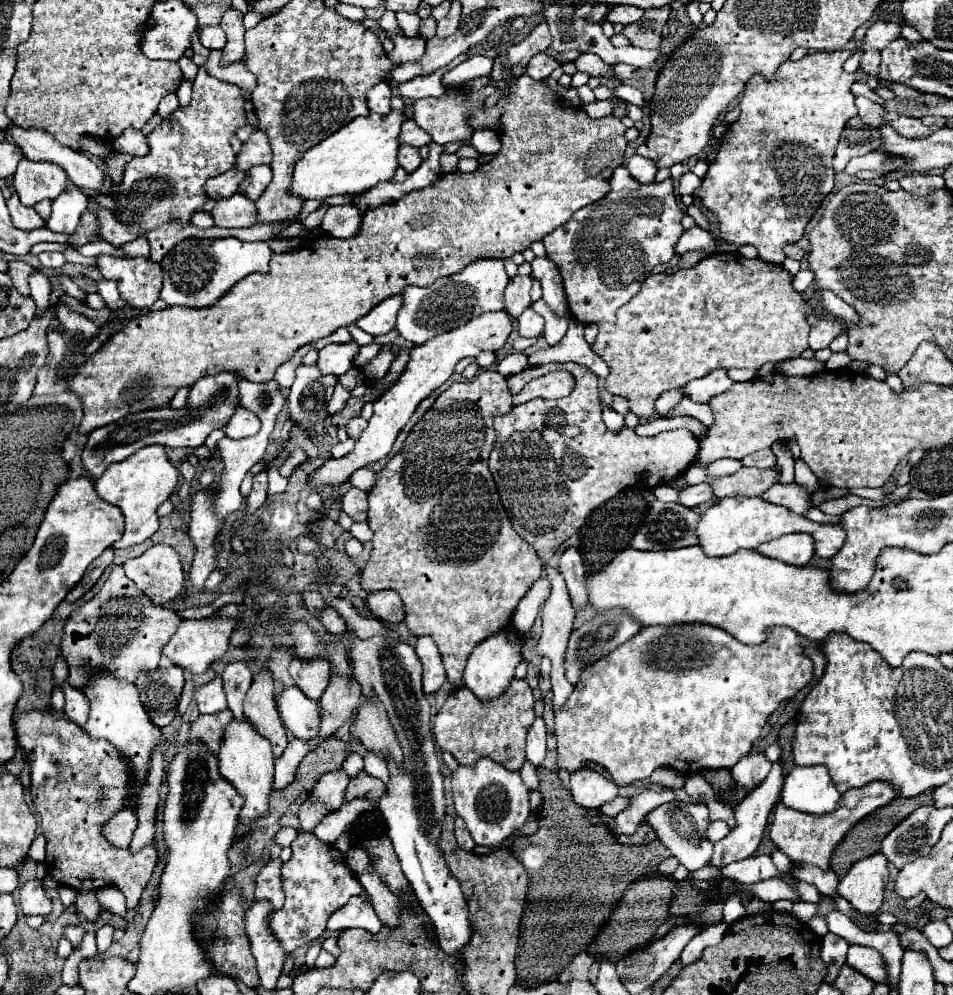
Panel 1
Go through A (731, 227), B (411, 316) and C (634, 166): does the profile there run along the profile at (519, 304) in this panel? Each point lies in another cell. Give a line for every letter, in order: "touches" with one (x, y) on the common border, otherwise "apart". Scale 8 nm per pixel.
A: apart
B: touches (504, 293)
C: apart

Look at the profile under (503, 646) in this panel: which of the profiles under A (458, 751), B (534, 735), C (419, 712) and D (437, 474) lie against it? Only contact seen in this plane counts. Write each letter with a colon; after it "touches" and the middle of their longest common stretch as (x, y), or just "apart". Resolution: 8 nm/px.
A: touches (486, 699)
B: apart
C: apart
D: touches (475, 646)

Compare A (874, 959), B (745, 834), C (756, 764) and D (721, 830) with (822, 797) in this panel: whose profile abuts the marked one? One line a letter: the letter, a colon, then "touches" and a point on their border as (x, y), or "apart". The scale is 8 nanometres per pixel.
A: apart
B: touches (781, 788)
C: apart
D: apart

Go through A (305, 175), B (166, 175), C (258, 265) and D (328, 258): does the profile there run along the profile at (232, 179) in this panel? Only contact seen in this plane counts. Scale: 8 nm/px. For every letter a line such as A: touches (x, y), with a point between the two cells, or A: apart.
A: apart
B: touches (212, 177)
C: apart
D: apart

